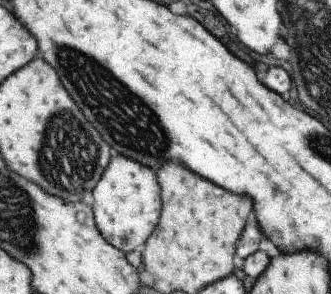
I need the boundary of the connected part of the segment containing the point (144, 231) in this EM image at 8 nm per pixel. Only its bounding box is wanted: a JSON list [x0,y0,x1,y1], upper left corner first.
[92,158,162,253]

